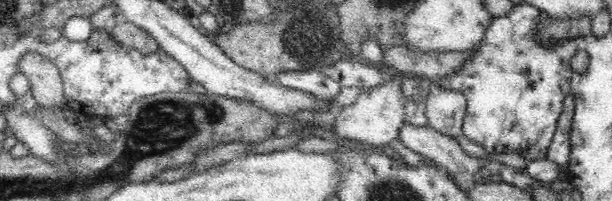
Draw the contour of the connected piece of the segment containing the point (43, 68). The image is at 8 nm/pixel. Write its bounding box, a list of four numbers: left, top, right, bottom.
[18,52,65,108]

